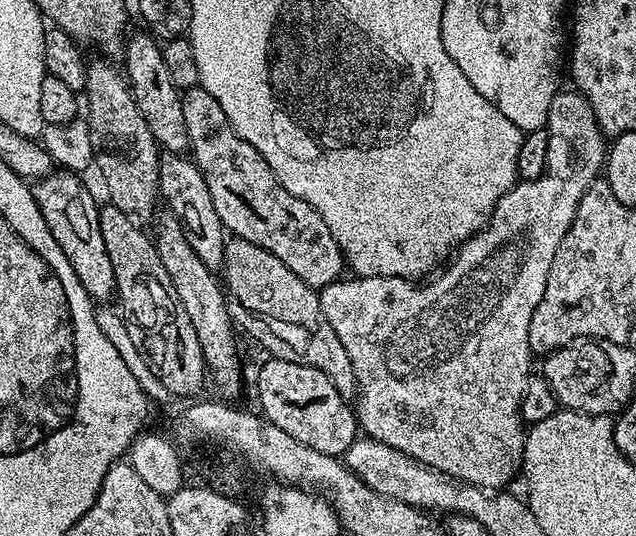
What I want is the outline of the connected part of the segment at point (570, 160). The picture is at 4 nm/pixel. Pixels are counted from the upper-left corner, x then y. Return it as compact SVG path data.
M560 91L555 95L552 99L552 107L548 111L545 128L549 129L550 138L548 139L546 170L536 179L519 180L515 183L498 200L493 211L488 214L486 227L462 242L441 272L431 276L425 283L415 283L405 277L354 275L351 276L351 281L346 281L347 279L333 281L330 285L325 285L318 293L320 303L324 307L324 315L328 315L328 323L332 323L340 343L344 343L344 351L348 351L348 359L352 359L352 371L356 371L356 383L358 384L356 416L361 432L374 441L386 443L388 447L402 451L404 455L408 455L421 465L448 475L454 481L462 481L465 485L475 485L481 489L505 490L509 486L506 484L513 479L514 472L520 467L523 468L522 452L526 446L527 430L524 428L520 415L520 399L524 395L524 387L528 384L528 379L532 376L532 369L530 369L532 354L528 343L528 327L532 327L532 311L536 311L540 299L544 299L544 287L548 283L548 271L552 267L552 259L556 259L556 247L560 247L560 239L564 239L568 227L572 225L576 207L584 191L588 191L592 182L599 180L606 164L608 141L598 126L592 107L582 98L581 93L569 92Z

